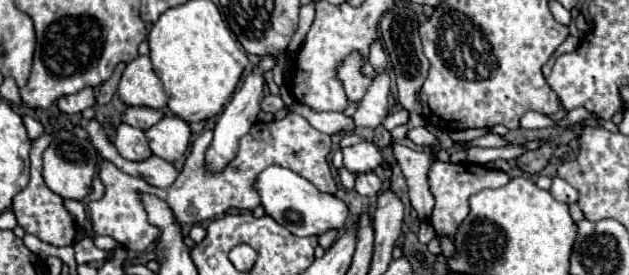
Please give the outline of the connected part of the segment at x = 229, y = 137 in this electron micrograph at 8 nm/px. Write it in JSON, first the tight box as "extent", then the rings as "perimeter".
{"extent":[205,57,275,173],"perimeter":[[[263,57],[259,61],[259,65],[253,69],[251,75],[247,75],[243,79],[243,87],[233,95],[233,99],[227,103],[227,107],[223,109],[221,117],[217,119],[217,125],[213,129],[213,141],[205,153],[205,167],[213,173],[219,173],[223,171],[237,155],[239,151],[239,141],[243,135],[249,133],[249,129],[253,127],[253,123],[257,121],[257,113],[259,113],[259,101],[261,101],[261,93],[263,93],[263,85],[265,85],[265,79],[263,79],[263,71],[267,69],[273,69],[275,67],[275,59],[273,57]]]}

